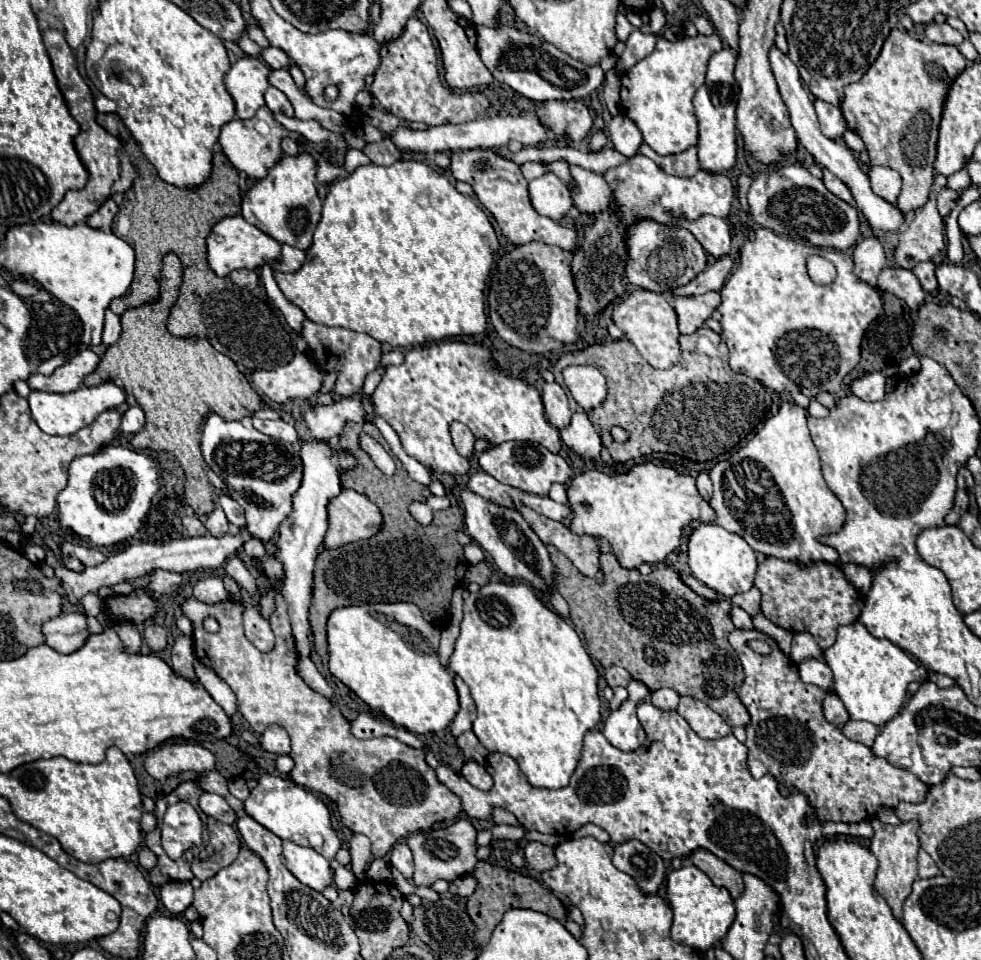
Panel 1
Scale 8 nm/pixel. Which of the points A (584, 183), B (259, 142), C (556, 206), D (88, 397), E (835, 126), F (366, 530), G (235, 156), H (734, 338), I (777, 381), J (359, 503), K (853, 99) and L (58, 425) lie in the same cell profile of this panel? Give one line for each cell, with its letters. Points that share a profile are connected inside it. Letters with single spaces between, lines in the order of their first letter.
A
B G
C
D L
E
F J
H I
K

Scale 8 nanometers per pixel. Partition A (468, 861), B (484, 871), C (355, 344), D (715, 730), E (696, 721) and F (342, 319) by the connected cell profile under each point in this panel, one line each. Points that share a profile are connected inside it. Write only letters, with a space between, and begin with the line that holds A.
A
B
C
D E
F

